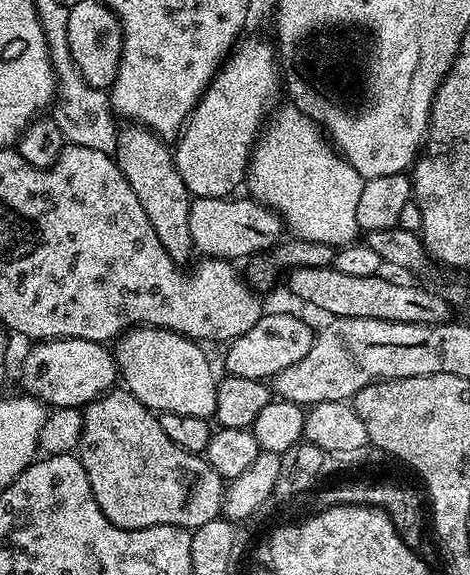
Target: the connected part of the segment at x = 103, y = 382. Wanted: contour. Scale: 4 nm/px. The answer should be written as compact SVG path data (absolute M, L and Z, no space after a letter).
M77 338L40 340L24 358L20 366L20 382L25 395L39 398L48 408L75 406L83 408L102 394L108 393L118 382L113 351L103 342Z

